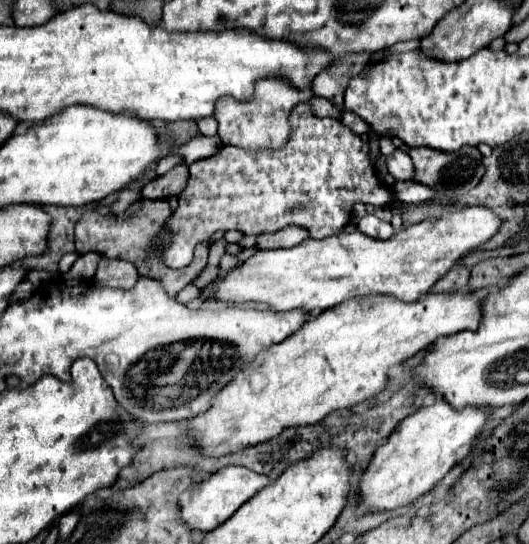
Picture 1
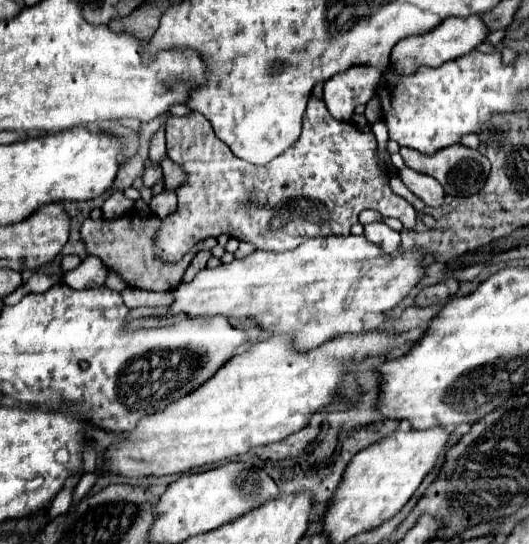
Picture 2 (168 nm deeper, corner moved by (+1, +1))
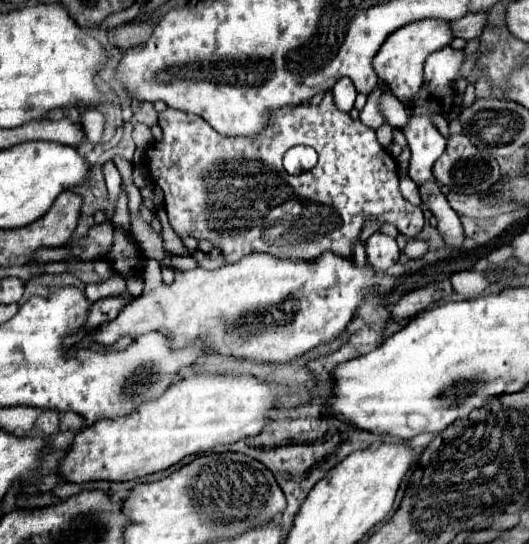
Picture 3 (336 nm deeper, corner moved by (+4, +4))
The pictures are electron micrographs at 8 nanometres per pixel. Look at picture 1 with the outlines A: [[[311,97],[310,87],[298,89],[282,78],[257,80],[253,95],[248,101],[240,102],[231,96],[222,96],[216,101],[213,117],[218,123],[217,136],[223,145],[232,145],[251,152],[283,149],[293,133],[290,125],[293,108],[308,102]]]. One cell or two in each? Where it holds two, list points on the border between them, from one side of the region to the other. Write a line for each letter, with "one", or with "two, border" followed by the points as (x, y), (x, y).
A: one

